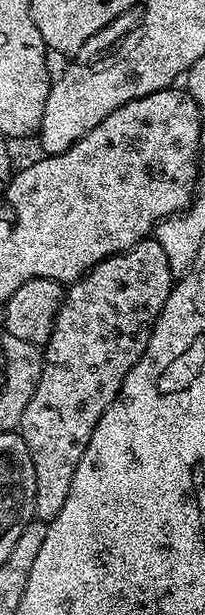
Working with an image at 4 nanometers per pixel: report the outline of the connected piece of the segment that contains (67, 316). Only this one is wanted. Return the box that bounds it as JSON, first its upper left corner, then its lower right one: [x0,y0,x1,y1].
[17,236,173,520]

